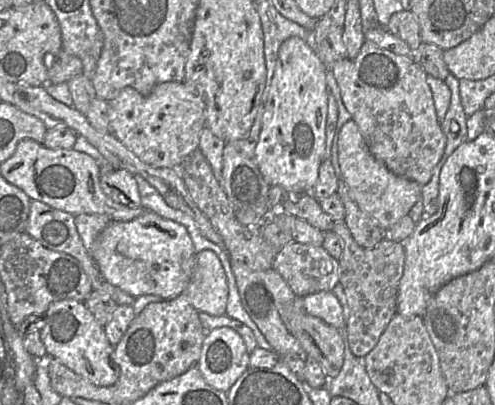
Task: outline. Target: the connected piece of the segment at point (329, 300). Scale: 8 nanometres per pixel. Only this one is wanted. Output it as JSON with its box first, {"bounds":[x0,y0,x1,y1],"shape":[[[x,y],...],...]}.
{"bounds":[302,291,344,328],"shape":[[[320,291],[302,297],[304,310],[335,328],[344,328],[343,308],[333,291]]]}

